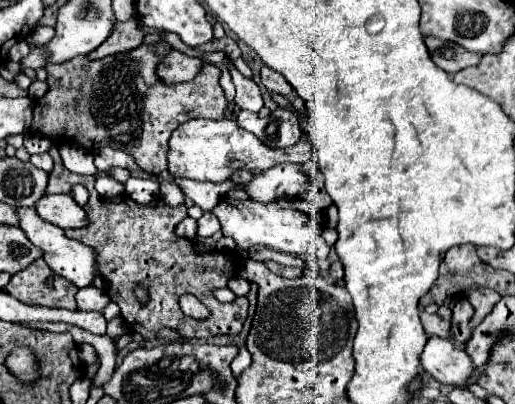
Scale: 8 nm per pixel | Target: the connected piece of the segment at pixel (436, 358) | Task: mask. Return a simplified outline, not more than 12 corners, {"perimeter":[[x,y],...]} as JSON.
{"perimeter":[[436,336],[422,352],[434,380],[468,388],[474,366],[466,350]]}

